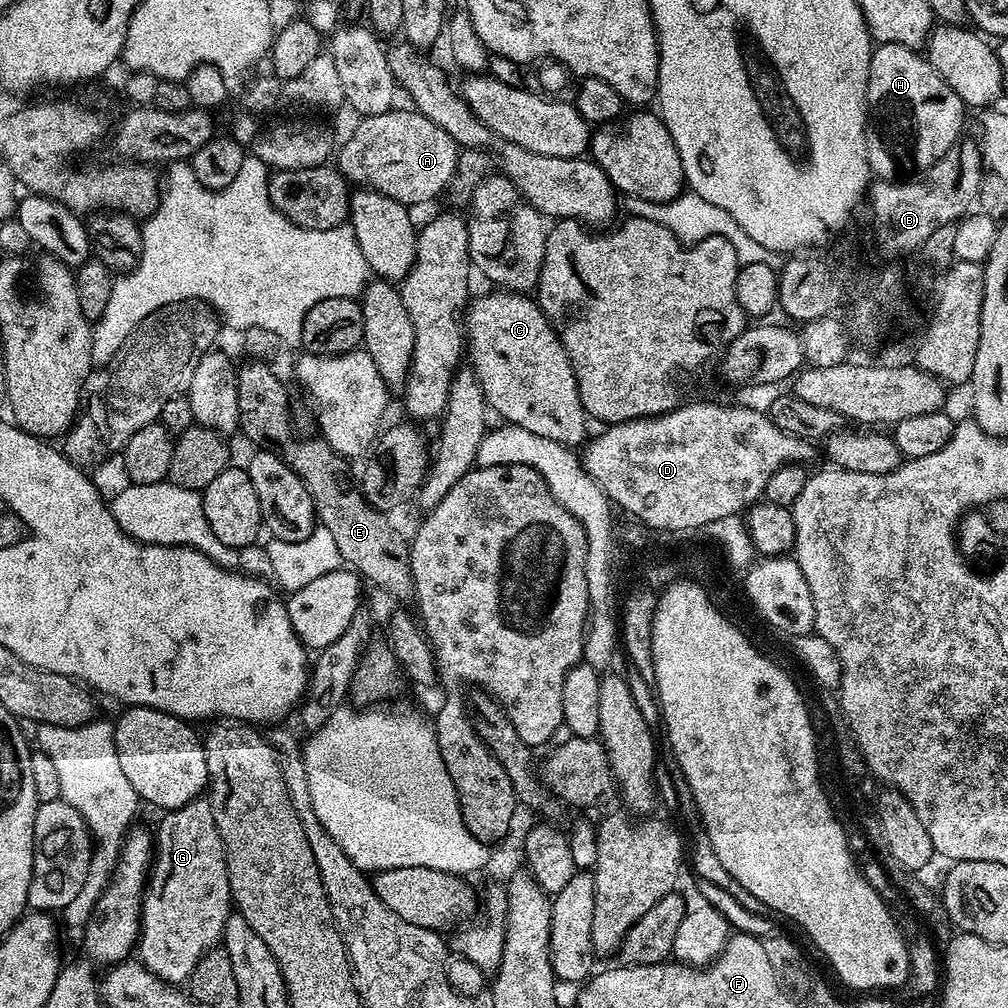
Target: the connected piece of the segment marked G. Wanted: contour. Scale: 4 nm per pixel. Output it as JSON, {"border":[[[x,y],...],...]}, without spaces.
{"border":[[[197,798],[186,806],[163,813],[160,829],[154,832],[154,859],[144,890],[144,904],[140,908],[140,938],[138,959],[160,980],[173,986],[191,981],[192,971],[212,948],[221,943],[224,927],[233,907],[226,854],[218,826],[214,822],[211,799]]]}

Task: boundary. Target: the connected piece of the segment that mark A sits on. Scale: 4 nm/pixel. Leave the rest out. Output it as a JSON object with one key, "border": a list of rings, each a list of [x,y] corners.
{"border":[[[412,108],[363,116],[358,122],[353,132],[345,138],[344,145],[341,148],[339,145],[334,156],[335,167],[343,174],[345,180],[360,188],[372,188],[409,206],[428,204],[439,196],[441,199],[447,193],[448,185],[456,173],[458,145],[454,138],[450,138],[450,134],[446,134],[446,130],[442,130],[442,126],[434,126],[430,118]]]}

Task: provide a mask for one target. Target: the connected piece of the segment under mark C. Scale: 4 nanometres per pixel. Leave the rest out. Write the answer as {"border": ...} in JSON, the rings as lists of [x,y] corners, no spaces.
{"border":[[[507,290],[488,291],[492,292],[477,300],[475,297],[467,305],[466,356],[472,359],[470,367],[482,386],[489,409],[495,415],[497,412],[504,419],[501,421],[513,428],[530,430],[530,434],[542,434],[542,438],[550,438],[565,446],[583,445],[589,432],[584,425],[586,413],[578,394],[578,382],[574,378],[570,358],[546,314],[531,295]]]}

